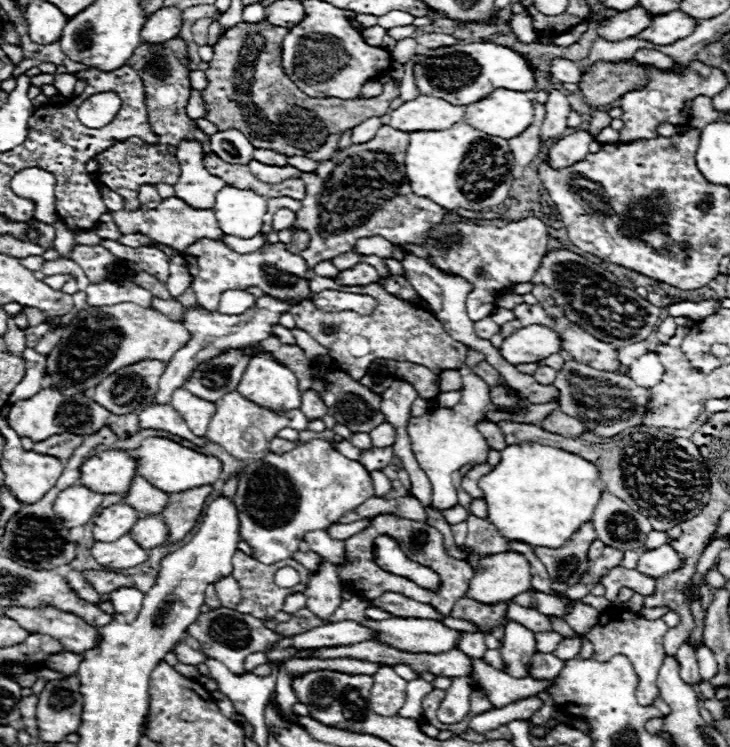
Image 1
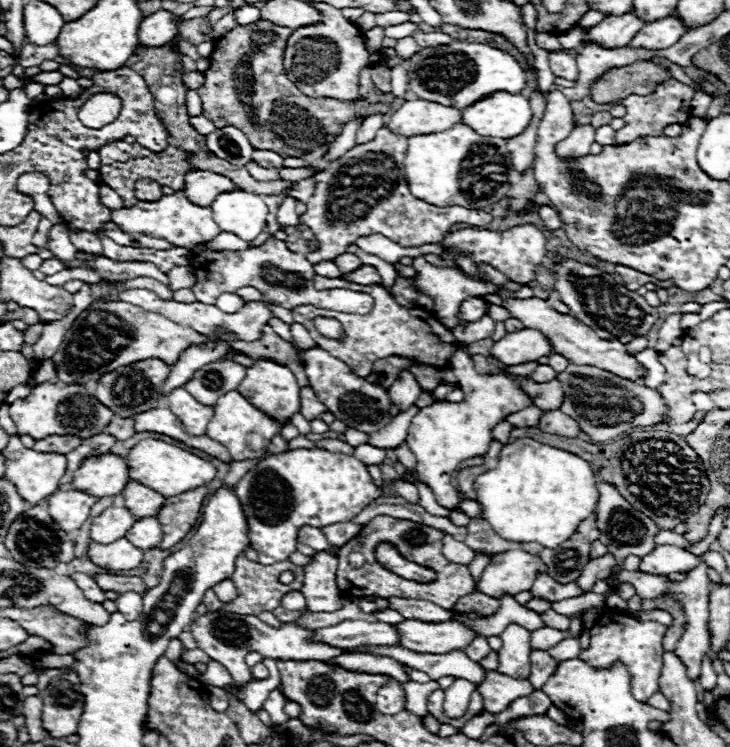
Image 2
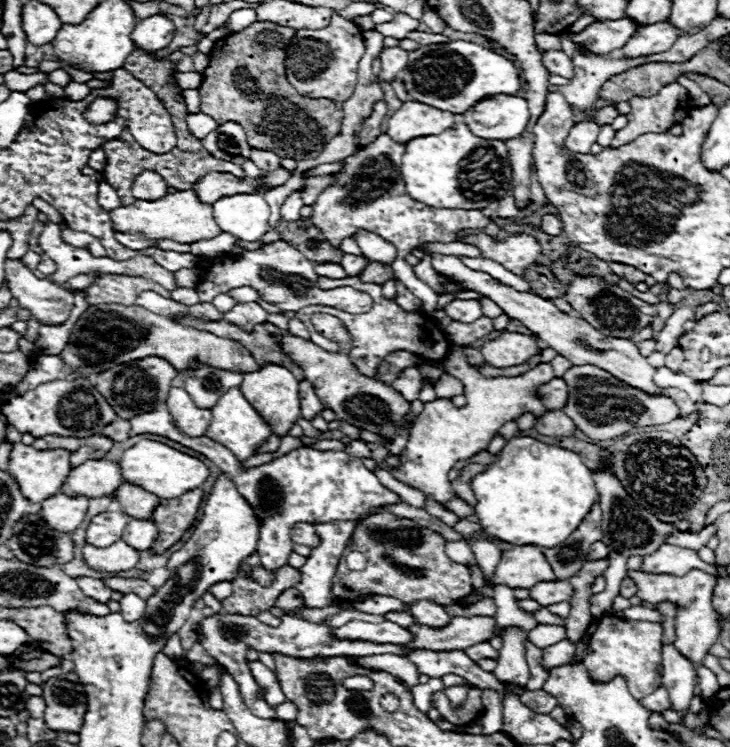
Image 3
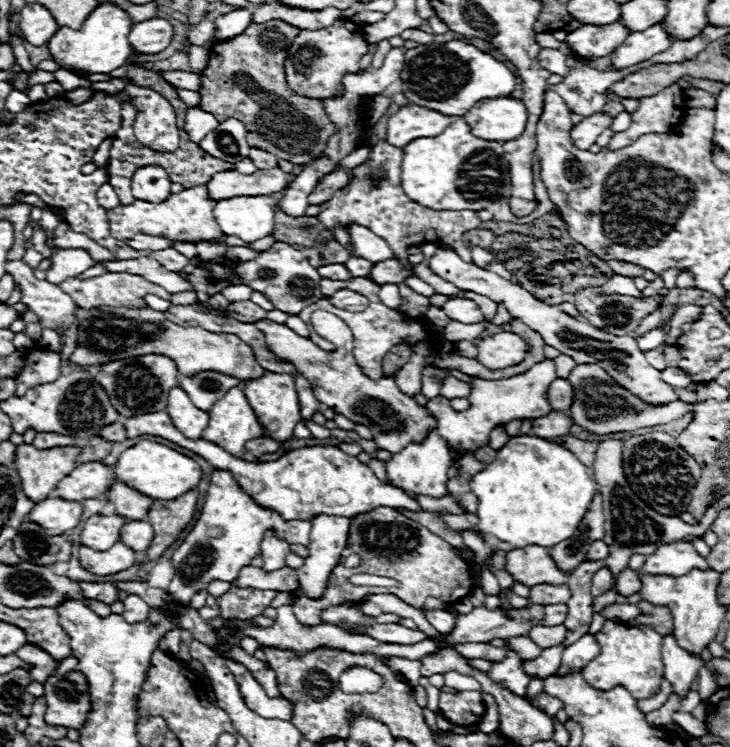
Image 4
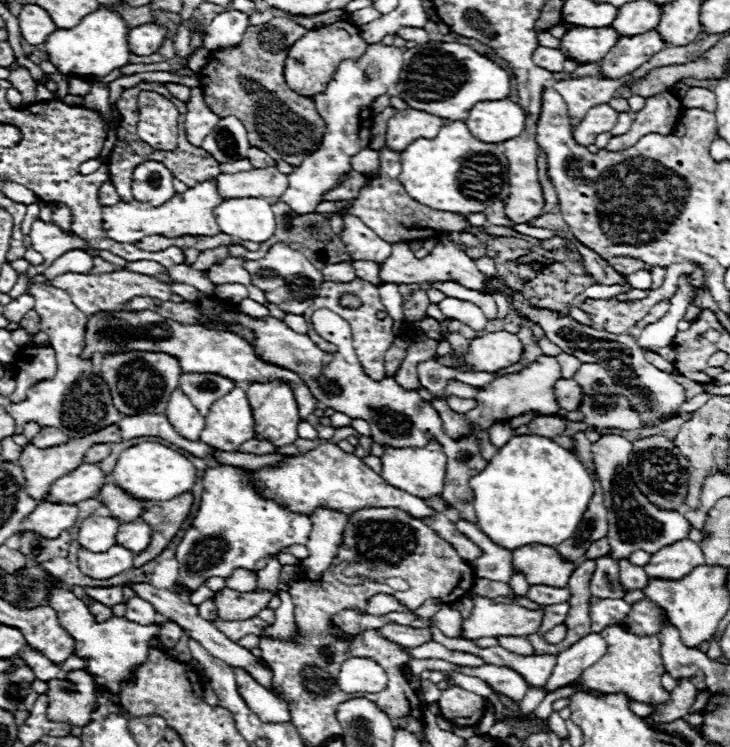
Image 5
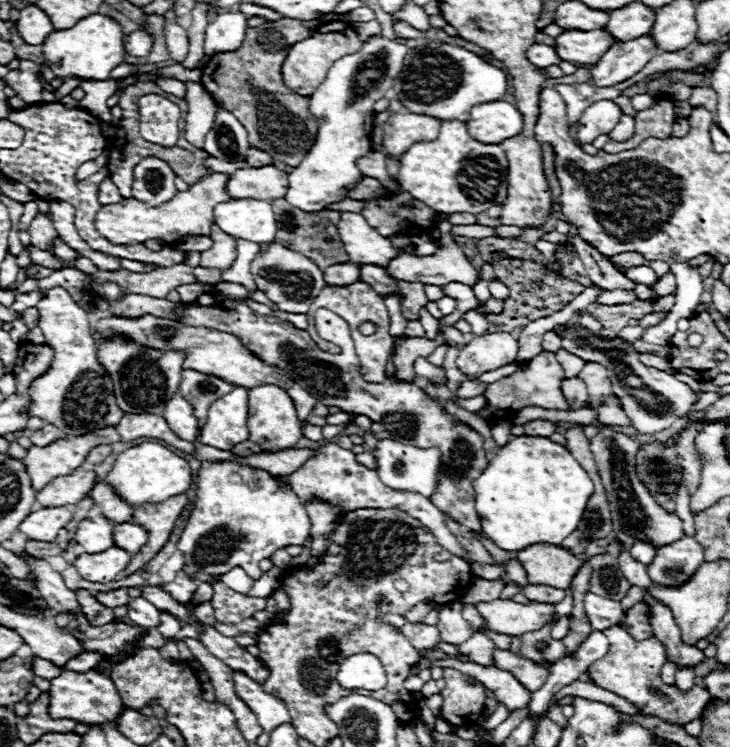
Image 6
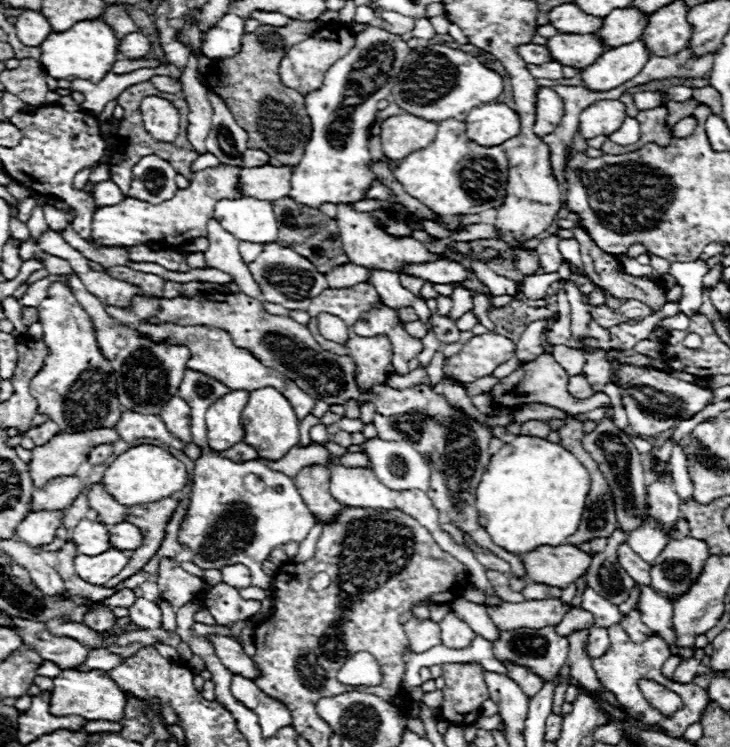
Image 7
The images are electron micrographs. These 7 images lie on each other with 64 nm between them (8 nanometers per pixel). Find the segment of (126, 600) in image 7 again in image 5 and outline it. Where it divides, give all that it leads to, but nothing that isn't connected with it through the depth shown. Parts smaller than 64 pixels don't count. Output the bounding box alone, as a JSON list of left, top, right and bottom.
[84,586,124,608]

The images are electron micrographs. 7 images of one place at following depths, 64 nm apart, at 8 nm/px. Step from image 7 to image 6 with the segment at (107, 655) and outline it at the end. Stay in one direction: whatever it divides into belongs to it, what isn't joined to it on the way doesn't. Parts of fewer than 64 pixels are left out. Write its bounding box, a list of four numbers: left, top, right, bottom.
[64,652,100,672]

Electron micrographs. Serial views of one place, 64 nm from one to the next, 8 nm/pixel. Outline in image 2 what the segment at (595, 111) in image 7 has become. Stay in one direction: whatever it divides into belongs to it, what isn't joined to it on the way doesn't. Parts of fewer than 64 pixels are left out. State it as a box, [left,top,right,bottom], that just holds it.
[556,124,596,158]

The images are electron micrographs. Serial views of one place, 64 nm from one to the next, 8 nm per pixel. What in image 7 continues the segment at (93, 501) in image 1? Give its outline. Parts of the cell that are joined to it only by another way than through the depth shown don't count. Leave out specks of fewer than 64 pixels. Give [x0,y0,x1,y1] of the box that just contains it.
[16,512,64,546]

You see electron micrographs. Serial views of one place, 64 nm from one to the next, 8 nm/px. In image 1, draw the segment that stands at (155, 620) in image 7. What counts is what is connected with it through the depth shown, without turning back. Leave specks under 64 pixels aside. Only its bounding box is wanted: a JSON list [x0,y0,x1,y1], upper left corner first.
[110,588,144,620]

